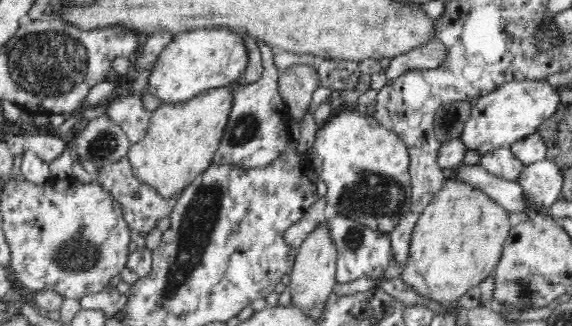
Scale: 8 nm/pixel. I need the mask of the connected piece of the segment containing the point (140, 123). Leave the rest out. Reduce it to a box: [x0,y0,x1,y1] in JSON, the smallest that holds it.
[108,96,150,146]

